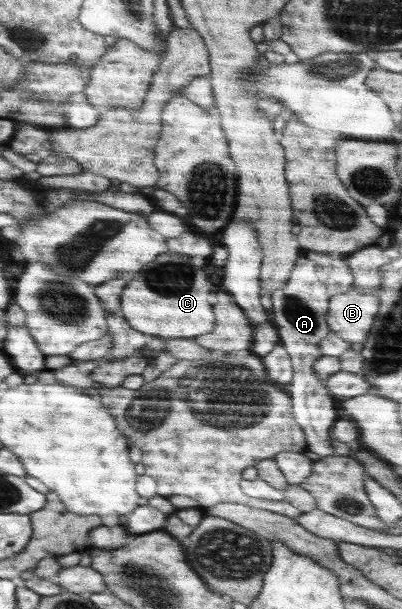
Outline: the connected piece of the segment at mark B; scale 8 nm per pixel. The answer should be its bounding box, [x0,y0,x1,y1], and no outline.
[327,293,379,343]

